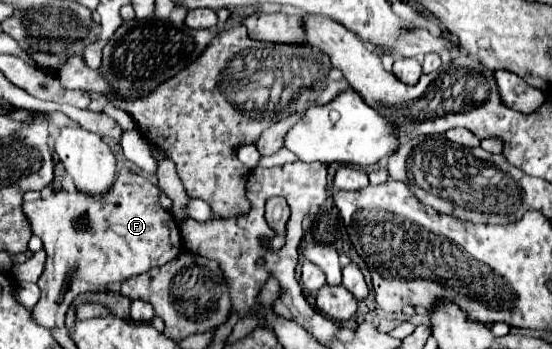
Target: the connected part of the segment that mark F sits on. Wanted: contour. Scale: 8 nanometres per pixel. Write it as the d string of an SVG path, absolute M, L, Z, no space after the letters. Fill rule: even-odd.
M121 168L113 188L109 188L105 196L89 196L77 190L57 190L23 206L23 212L29 216L33 236L43 240L43 248L47 252L47 264L37 282L41 288L41 300L31 310L37 324L43 324L51 330L65 326L65 312L79 292L107 292L111 284L123 282L155 266L163 266L183 252L179 226L175 218L161 208L159 196L161 190L145 176L129 168Z

